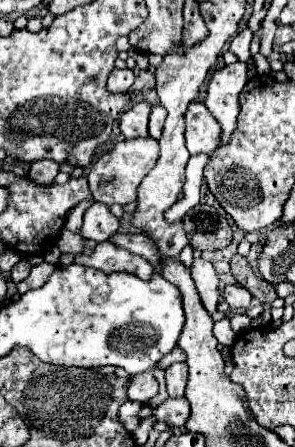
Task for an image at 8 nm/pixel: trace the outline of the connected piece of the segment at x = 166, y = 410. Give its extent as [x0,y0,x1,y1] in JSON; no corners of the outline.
[153,397,189,427]

